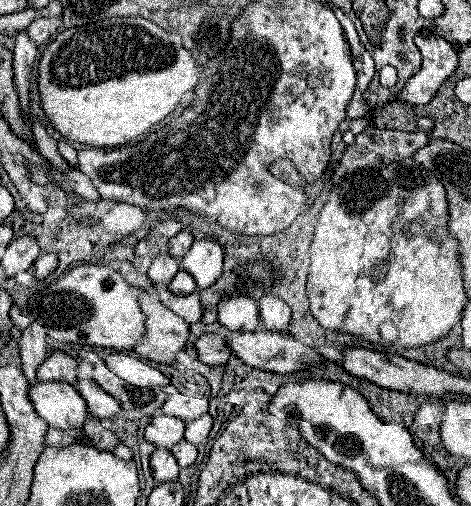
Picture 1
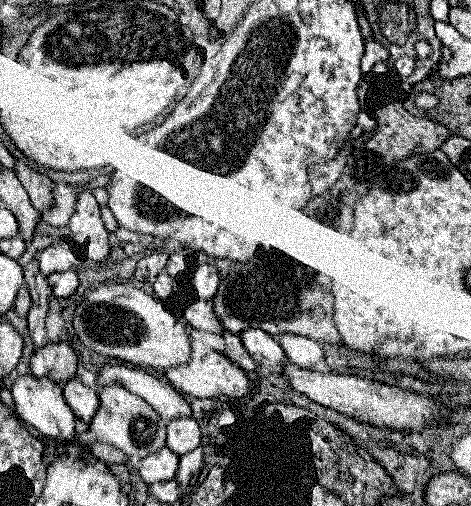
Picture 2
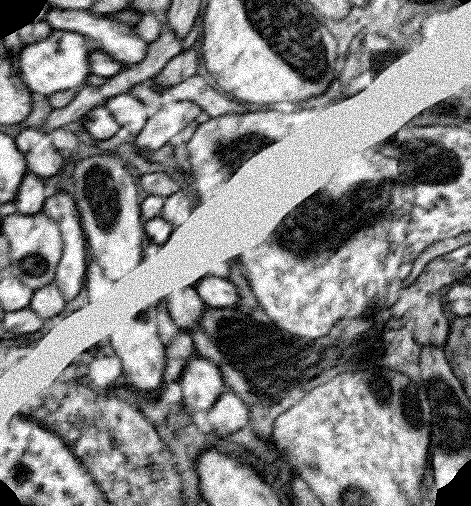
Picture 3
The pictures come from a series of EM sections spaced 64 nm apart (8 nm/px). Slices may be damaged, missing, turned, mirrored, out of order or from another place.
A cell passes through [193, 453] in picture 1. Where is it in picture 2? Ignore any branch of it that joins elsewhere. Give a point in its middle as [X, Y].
[169, 491]

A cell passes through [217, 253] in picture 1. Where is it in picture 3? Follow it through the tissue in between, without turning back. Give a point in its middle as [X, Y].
[221, 292]

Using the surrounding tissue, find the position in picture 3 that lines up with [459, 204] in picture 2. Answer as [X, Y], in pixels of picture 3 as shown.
[400, 454]

